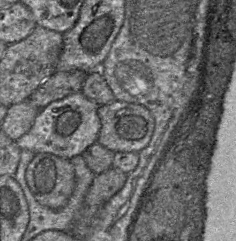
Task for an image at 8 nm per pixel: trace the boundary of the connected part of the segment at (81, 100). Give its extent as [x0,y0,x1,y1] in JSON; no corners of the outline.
[16,91,101,159]

